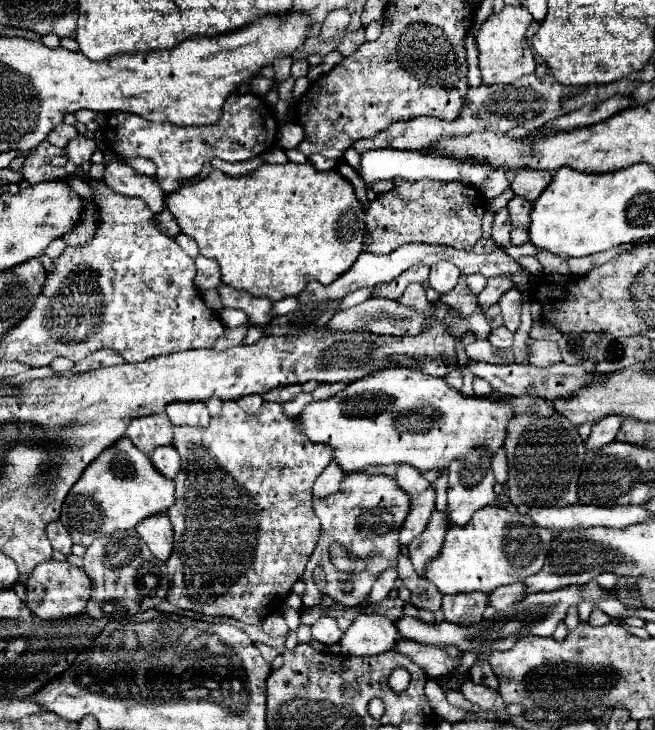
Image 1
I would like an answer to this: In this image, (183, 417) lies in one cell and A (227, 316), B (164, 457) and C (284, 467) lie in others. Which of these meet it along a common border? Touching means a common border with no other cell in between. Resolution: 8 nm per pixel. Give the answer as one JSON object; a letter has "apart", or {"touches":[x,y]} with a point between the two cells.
{"A":"apart","B":"apart","C":{"touches":[195,426]}}

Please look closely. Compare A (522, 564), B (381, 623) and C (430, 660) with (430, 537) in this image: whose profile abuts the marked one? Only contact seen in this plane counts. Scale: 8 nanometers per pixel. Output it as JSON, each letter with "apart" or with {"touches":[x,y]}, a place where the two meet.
{"A":{"touches":[439,551]},"B":"apart","C":"apart"}

